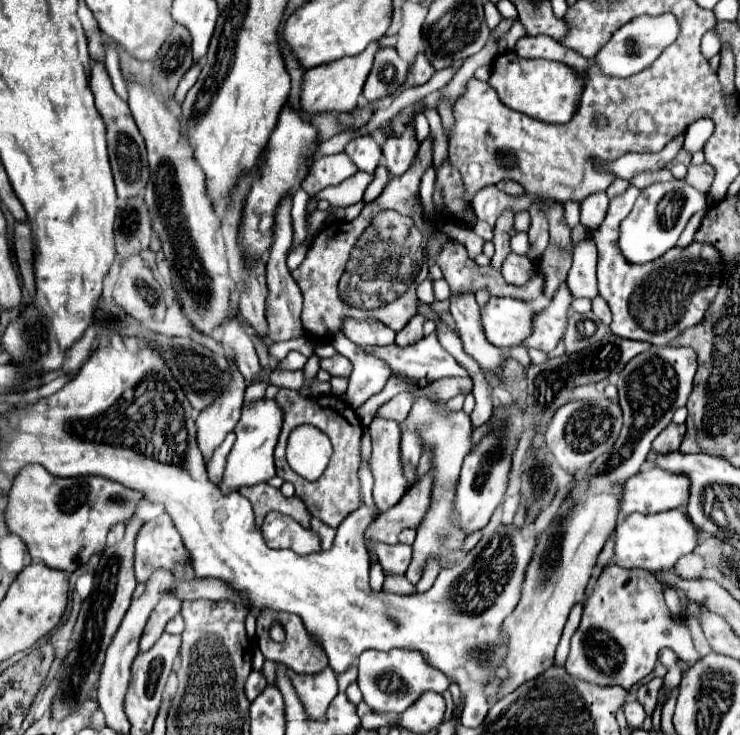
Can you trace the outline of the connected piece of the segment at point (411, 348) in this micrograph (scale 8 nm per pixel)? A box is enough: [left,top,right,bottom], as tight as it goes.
[363,333,467,381]

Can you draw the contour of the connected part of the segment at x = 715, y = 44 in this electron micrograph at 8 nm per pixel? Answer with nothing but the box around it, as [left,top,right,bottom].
[701,29,719,59]

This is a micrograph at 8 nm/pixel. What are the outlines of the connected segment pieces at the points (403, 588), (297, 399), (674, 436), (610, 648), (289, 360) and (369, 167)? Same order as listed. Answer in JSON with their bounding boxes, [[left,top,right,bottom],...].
[[383,575,415,593],[275,389,361,529],[653,425,685,453],[565,561,701,689],[277,351,307,369],[345,135,381,173]]

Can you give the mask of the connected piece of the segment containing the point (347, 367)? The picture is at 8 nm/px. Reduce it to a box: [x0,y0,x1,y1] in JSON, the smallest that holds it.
[320,353,353,377]

